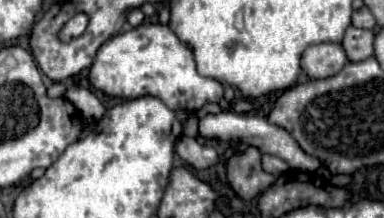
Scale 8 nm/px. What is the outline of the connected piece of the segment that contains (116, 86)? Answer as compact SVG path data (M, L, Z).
M142 23L126 33L106 41L92 63L90 83L106 95L120 99L136 99L142 95L154 95L166 103L172 111L192 113L204 103L218 103L224 97L224 87L216 79L202 77L196 71L194 55L186 43L182 43L168 25Z

